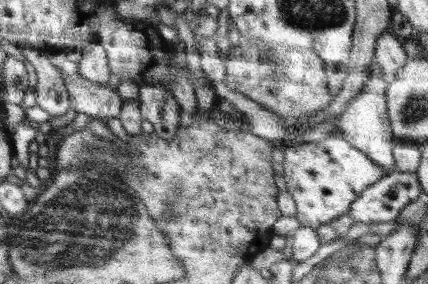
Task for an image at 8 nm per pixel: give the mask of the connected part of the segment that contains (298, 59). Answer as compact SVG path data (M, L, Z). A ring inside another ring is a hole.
M255 43L233 46L229 50L229 59L224 62L226 78L223 83L278 116L309 117L325 109L333 98L328 90L323 61L311 50L274 47L265 51Z

